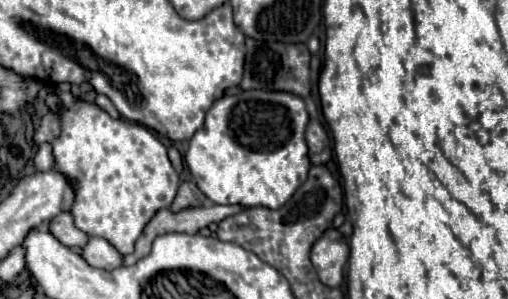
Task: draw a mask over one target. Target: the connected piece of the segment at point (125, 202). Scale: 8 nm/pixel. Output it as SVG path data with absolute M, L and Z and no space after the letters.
M71 92L61 94L61 106L61 136L53 140L53 154L57 158L55 168L75 186L75 204L71 208L75 224L89 236L105 238L123 256L127 256L133 252L137 238L155 212L171 206L179 188L179 176L167 158L165 146L145 126L123 118L113 120L99 106L73 98Z

